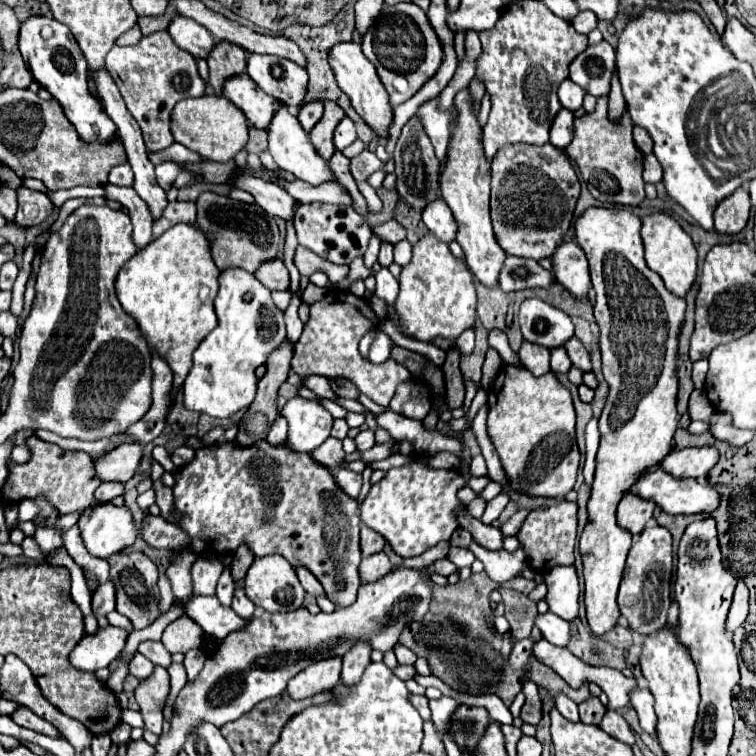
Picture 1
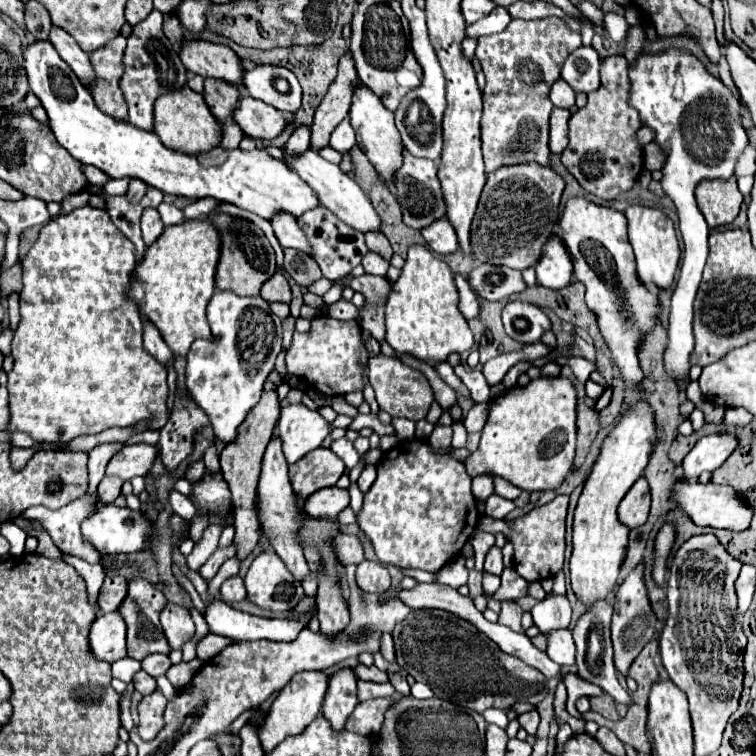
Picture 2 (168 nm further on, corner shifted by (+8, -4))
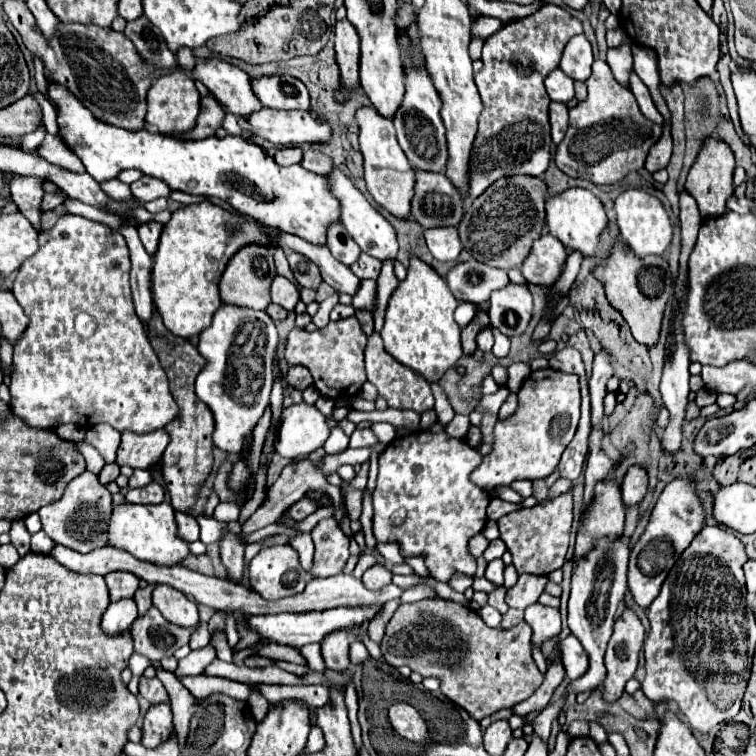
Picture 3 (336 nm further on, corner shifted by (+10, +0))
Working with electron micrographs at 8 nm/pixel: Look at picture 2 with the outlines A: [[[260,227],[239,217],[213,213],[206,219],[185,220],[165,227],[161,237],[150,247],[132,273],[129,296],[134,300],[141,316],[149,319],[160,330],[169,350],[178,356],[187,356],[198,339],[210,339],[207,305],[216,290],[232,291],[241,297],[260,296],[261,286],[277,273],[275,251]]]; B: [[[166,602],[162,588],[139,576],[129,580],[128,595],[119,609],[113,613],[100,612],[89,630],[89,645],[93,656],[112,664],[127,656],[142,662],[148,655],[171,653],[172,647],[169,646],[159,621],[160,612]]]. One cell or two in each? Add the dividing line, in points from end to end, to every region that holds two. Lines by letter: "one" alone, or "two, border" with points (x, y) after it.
A: two, border (208, 217), (220, 237), (220, 254), (214, 275), (216, 289)
B: two, border (117, 610), (126, 625), (127, 655)

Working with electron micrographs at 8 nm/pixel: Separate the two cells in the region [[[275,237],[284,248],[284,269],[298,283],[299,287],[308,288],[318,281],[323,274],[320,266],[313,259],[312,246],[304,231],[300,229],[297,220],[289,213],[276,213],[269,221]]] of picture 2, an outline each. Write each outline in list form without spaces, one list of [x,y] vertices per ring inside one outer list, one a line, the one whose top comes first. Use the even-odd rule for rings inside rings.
[[[276,213],[269,221],[273,227],[275,237],[277,237],[283,248],[292,248],[301,253],[313,257],[312,246],[309,245],[309,239],[305,236],[304,231],[300,229],[297,220],[292,218],[289,213]]]
[[[284,248],[283,252],[285,254],[283,267],[300,288],[308,288],[323,276],[320,266],[308,254],[292,248]]]

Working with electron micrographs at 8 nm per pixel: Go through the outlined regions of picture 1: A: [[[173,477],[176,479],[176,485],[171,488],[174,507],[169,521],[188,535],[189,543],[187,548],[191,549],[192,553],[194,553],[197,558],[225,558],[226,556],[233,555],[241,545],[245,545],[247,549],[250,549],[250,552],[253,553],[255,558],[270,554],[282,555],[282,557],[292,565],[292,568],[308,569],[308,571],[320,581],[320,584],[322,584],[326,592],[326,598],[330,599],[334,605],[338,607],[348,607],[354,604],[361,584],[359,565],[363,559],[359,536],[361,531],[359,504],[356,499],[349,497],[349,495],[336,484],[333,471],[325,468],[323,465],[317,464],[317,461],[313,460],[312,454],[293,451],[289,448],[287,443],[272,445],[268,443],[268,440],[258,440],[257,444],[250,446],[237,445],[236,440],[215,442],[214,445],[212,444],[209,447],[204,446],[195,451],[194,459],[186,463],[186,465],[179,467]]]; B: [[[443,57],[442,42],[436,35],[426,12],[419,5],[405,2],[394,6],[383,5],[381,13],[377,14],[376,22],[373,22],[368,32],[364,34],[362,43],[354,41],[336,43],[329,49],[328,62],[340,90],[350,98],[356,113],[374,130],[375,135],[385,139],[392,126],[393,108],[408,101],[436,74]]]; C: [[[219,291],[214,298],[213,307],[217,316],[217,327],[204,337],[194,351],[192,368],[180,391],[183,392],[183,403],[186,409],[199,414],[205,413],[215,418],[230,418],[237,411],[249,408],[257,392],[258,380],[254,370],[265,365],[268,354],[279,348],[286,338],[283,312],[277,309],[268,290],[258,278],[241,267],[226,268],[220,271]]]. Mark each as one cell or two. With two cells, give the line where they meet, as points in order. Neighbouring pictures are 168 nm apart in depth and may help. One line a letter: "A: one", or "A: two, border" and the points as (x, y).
A: one
B: two, border (361, 43), (361, 51), (375, 68), (379, 80), (387, 93), (389, 105), (392, 108)
C: one

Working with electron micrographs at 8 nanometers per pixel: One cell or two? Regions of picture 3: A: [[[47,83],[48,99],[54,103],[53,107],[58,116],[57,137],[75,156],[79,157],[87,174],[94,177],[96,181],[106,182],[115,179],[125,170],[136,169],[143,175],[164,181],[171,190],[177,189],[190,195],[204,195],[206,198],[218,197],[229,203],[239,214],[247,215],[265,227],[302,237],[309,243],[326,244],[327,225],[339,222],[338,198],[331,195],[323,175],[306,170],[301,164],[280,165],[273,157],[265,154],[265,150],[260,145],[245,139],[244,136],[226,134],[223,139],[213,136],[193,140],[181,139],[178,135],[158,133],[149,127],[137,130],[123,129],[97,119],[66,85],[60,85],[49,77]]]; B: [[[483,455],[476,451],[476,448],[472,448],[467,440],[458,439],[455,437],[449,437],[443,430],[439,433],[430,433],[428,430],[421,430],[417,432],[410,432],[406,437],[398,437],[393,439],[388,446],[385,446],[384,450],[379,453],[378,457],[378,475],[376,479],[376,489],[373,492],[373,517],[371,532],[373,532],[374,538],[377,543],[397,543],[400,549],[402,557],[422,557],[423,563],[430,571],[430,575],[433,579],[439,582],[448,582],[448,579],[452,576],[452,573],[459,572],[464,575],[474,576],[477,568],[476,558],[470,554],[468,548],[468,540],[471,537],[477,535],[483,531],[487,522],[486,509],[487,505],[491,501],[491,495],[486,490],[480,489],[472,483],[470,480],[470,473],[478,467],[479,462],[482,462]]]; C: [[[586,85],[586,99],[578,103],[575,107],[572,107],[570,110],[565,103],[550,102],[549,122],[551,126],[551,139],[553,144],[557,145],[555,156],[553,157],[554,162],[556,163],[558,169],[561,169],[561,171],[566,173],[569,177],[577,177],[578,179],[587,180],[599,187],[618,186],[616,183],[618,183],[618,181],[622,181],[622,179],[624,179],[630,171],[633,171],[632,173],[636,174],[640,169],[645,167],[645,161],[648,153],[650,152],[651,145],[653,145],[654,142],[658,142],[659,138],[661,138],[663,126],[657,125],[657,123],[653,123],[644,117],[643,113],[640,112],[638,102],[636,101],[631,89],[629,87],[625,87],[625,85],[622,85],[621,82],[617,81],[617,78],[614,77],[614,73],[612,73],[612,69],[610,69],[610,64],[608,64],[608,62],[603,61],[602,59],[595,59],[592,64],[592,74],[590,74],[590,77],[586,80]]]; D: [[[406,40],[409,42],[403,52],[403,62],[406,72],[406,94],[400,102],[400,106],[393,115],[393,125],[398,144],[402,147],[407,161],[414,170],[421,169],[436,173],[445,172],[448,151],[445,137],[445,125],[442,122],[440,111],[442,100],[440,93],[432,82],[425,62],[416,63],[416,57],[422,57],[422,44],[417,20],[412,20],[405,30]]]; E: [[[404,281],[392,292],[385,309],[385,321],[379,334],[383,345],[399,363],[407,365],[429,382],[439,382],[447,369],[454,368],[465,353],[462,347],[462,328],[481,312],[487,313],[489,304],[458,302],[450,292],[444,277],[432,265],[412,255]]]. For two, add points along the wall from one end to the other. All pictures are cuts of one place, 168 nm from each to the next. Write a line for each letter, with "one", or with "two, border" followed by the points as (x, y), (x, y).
A: one
B: one
C: two, border (569, 110), (565, 135), (558, 145)
D: one
E: two, border (459, 302), (453, 311), (453, 319), (461, 328)

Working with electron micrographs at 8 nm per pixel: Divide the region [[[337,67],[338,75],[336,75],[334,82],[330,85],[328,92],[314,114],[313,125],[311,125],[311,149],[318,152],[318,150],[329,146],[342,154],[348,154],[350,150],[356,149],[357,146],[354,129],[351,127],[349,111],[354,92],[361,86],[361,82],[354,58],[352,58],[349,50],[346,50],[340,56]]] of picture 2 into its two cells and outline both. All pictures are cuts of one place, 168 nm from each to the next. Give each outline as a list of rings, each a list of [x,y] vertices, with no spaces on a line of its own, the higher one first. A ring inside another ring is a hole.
[[[349,50],[340,56],[337,67],[338,75],[314,114],[313,125],[311,125],[313,151],[318,152],[329,146],[330,134],[346,116],[349,116],[354,92],[361,86],[354,58]]]
[[[346,116],[341,123],[335,127],[330,134],[329,147],[336,149],[342,154],[348,154],[350,150],[356,149],[356,138],[354,129],[351,127],[351,120]]]

